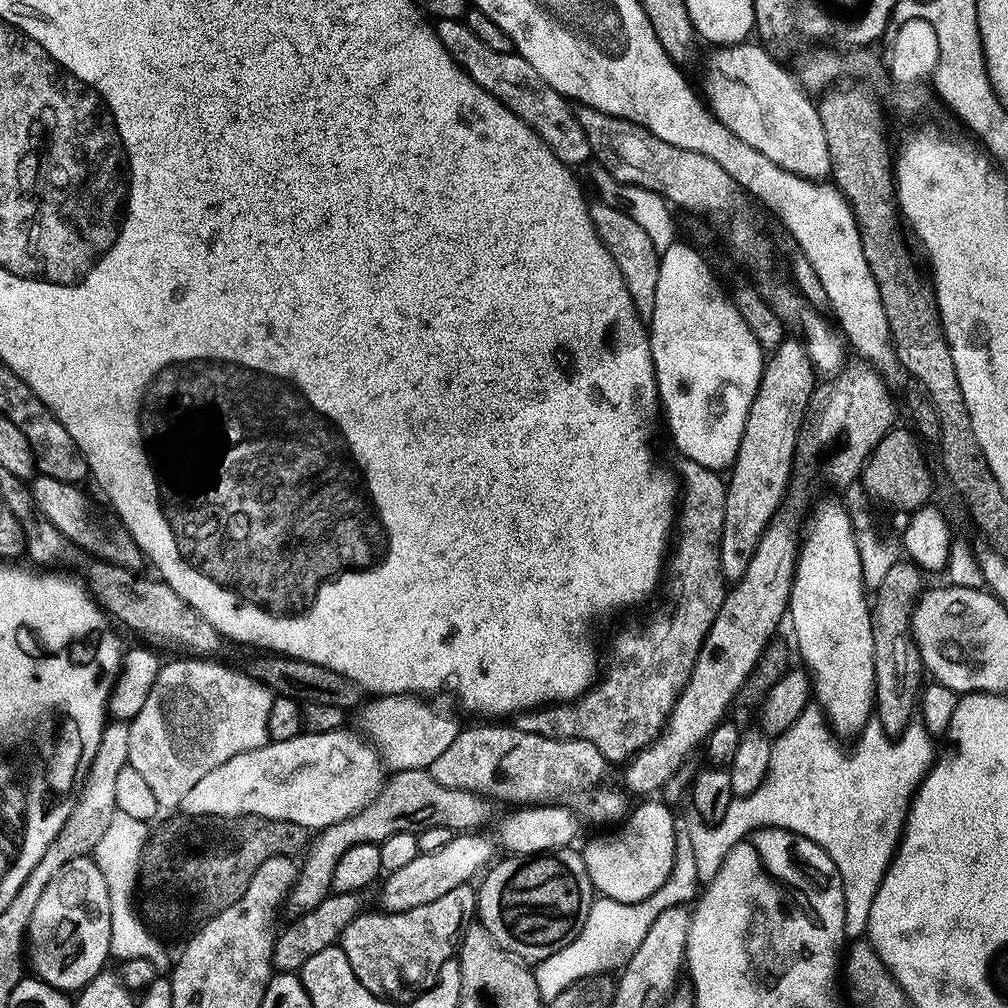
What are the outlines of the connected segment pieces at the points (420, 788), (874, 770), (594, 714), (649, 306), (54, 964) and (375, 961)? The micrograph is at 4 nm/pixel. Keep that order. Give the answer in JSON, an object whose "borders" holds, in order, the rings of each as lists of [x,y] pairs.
{"borders":[[[[427,768],[393,772],[380,786],[380,793],[360,812],[355,812],[345,820],[339,820],[328,828],[321,828],[307,845],[306,855],[298,868],[296,883],[292,885],[290,904],[303,914],[322,903],[324,897],[332,892],[334,866],[338,858],[355,844],[383,844],[397,832],[412,832],[432,827],[446,827],[453,830],[474,830],[491,812],[493,801],[465,788],[442,786],[434,782]]],[[[810,702],[798,719],[773,739],[765,776],[754,792],[733,797],[726,814],[713,826],[700,823],[699,817],[692,812],[687,813],[684,819],[690,833],[698,880],[702,884],[712,882],[734,845],[760,828],[784,828],[822,846],[843,880],[845,937],[858,940],[867,933],[873,900],[883,887],[882,880],[884,878],[885,881],[899,847],[908,811],[916,792],[923,785],[922,780],[935,765],[936,753],[932,734],[922,724],[909,726],[899,737],[890,737],[876,718],[870,718],[861,728],[857,737],[859,740],[851,754],[845,754],[841,746],[832,740],[832,736],[834,734],[827,724],[823,709],[819,704]]],[[[716,544],[716,552],[710,552],[710,564],[680,564],[680,560],[678,560],[678,558],[680,558],[680,552],[674,548],[668,560],[668,571],[670,570],[670,572],[668,574],[667,571],[666,574],[666,584],[668,580],[666,596],[668,600],[661,604],[660,610],[655,612],[654,618],[646,621],[641,628],[624,630],[613,638],[608,652],[609,669],[607,670],[605,676],[602,677],[600,681],[597,679],[588,691],[585,692],[584,695],[577,697],[576,700],[560,702],[533,713],[535,718],[535,724],[533,725],[538,729],[540,735],[551,736],[553,739],[559,740],[584,740],[586,742],[590,742],[597,750],[599,750],[600,753],[602,753],[606,760],[613,763],[626,758],[631,759],[641,749],[648,747],[648,745],[660,735],[665,727],[665,724],[667,723],[667,719],[671,715],[672,708],[676,704],[677,698],[680,696],[681,690],[688,684],[688,680],[692,675],[692,668],[696,664],[697,654],[700,653],[701,646],[706,643],[707,636],[713,626],[714,618],[717,616],[718,610],[721,609],[721,604],[724,599],[727,599],[728,593],[726,581],[721,573],[721,544]]],[[[596,198],[589,203],[588,213],[598,230],[598,238],[610,250],[622,278],[626,282],[626,290],[630,290],[630,298],[634,302],[641,317],[651,317],[654,310],[654,293],[658,290],[658,270],[660,269],[660,253],[656,251],[654,242],[646,235],[646,230],[630,218],[622,210],[614,210],[606,201]]],[[[87,855],[75,856],[60,867],[60,872],[49,882],[42,896],[30,914],[26,933],[26,956],[32,959],[31,971],[39,979],[46,981],[60,992],[79,993],[99,972],[105,971],[107,960],[110,960],[110,895],[106,890],[106,878],[98,870],[95,859]]],[[[465,883],[440,896],[440,898],[414,907],[405,912],[377,912],[378,914],[361,913],[355,921],[349,923],[340,939],[340,947],[350,961],[351,969],[362,986],[377,994],[396,992],[402,981],[408,984],[420,985],[426,988],[435,984],[442,965],[455,955],[462,934],[464,922],[475,915],[478,906],[478,894],[471,883]]]]}

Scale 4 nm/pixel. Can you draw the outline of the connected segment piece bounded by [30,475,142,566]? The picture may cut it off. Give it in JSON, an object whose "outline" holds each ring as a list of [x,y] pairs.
{"outline":[[[37,475],[31,481],[33,498],[37,500],[37,506],[40,508],[42,515],[49,519],[57,529],[68,538],[73,544],[88,548],[93,548],[97,552],[97,557],[103,558],[105,561],[111,561],[113,564],[135,566],[139,560],[142,560],[142,553],[132,540],[131,536],[123,530],[117,530],[111,536],[104,529],[102,521],[96,517],[96,512],[92,509],[92,504],[88,501],[88,496],[83,491],[83,487],[67,484],[66,482],[58,482],[58,478],[50,478],[49,476]]]}

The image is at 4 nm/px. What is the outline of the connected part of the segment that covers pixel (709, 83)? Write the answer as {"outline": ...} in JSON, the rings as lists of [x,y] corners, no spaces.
{"outline":[[[759,42],[729,44],[712,50],[708,56],[708,73],[704,76],[703,99],[722,126],[742,138],[746,146],[754,146],[758,154],[766,154],[770,162],[784,170],[805,176],[808,180],[823,181],[832,171],[832,162],[817,101],[800,87],[793,73],[789,69],[787,72],[772,56],[775,55]]]}

